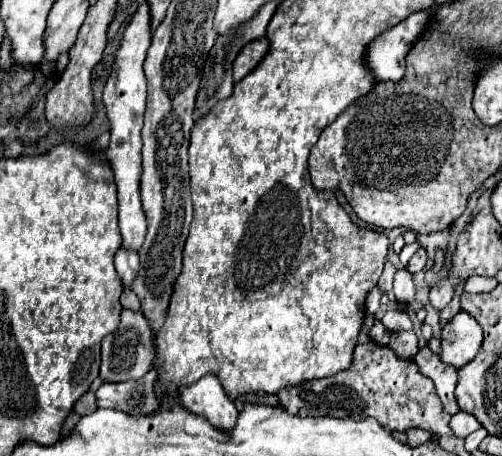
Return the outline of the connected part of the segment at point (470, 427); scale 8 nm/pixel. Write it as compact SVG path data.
M457 412L455 416L451 416L451 430L459 438L465 438L465 436L469 436L471 432L475 432L479 428L481 428L481 424L469 412Z

